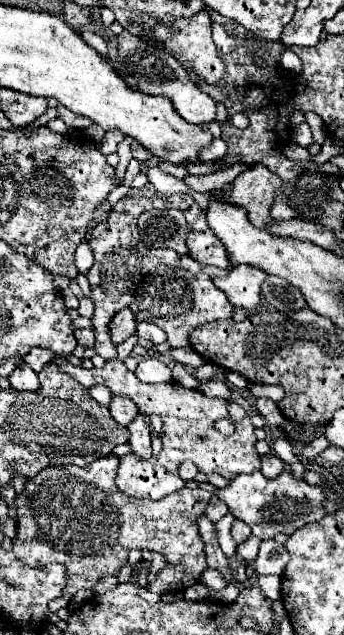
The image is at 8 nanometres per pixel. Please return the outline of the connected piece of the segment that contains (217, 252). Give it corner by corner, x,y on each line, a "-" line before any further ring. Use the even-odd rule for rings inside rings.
191,231
187,233
187,247
189,255
201,265
215,265
215,267
229,267
229,259
225,257
225,247
215,241
211,231

